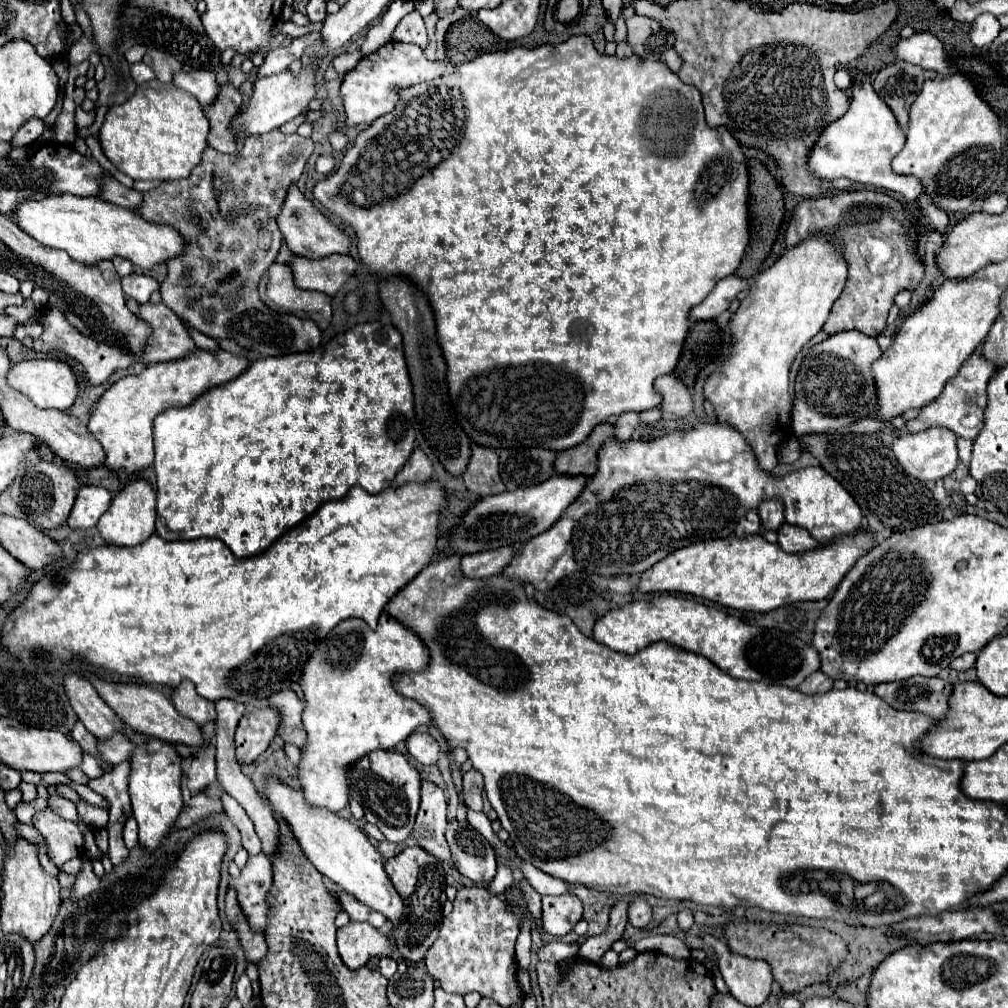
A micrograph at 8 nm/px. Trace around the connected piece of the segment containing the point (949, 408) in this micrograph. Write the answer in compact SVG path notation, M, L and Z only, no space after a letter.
M975 351L961 365L959 373L953 379L949 379L949 383L945 383L941 395L937 399L933 399L933 403L927 403L915 419L905 423L905 431L919 433L919 431L929 429L933 425L941 425L941 427L949 427L951 431L955 431L963 439L975 439L979 435L979 431L983 429L983 413L987 407L987 393L985 391L987 391L987 383L993 373L995 373L993 361L985 359L979 351Z

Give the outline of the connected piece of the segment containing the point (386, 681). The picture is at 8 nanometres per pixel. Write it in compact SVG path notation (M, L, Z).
M383 615L379 617L379 625L377 629L369 629L365 625L363 619L345 619L341 621L337 627L333 627L333 631L319 643L317 651L309 657L309 661L305 663L303 671L301 671L301 679L299 679L299 685L303 689L303 695L305 695L305 711L303 711L303 727L307 731L307 741L305 745L301 747L301 761L299 761L299 767L297 767L297 779L299 779L299 785L301 785L301 791L305 795L305 801L309 805L315 805L315 807L325 807L333 813L339 813L341 809L345 809L349 805L349 777L347 777L347 771L353 763L357 763L361 757L369 755L371 751L377 751L377 749L393 749L399 741L405 741L407 735L411 731L415 731L419 725L429 725L433 727L431 723L431 715L429 711L425 711L425 707L421 707L417 701L413 699L403 699L403 695L399 695L395 689L393 689L393 677L397 673L403 673L403 671L421 671L429 665L429 653L425 651L425 645L421 643L421 639L417 639L417 635L411 635L409 629L403 629L401 623L393 621L391 615Z

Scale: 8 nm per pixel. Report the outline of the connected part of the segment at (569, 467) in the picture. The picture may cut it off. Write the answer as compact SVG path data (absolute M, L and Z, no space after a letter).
M601 423L597 425L589 439L579 443L577 447L565 449L557 455L555 471L559 475L595 475L597 471L597 457L607 439L615 439L615 425Z

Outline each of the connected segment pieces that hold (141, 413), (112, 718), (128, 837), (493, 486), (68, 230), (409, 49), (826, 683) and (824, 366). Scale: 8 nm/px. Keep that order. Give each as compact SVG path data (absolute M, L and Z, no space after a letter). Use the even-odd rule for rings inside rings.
M195 349L183 359L153 363L139 375L121 377L103 393L87 425L107 453L105 465L115 471L127 467L129 473L149 467L153 463L153 419L169 407L185 407L193 403L213 385L223 385L225 381L235 379L249 367L249 363L247 355L233 355L223 349L217 349L215 353Z
M71 671L63 677L63 687L79 721L97 739L107 739L109 735L125 727L125 723L111 711L109 705L103 703L103 699L97 695L87 679L81 679L77 673Z
M133 817L127 819L125 823L125 829L123 829L123 841L127 845L127 849L133 849L135 845L138 845L138 826L137 821Z
M471 443L471 457L469 465L463 473L463 481L469 491L487 497L497 495L505 491L505 485L499 479L499 459L497 451L493 447L483 447L477 443Z
M53 195L39 201L29 199L17 205L15 215L19 219L19 227L27 235L43 245L67 251L71 259L85 265L123 257L141 269L151 269L153 265L183 255L185 249L185 237L175 227L169 227L167 223L151 223L137 215L137 211L117 207L101 197Z
M389 41L381 49L377 49L371 55L365 55L353 71L349 71L343 77L341 83L341 99L343 107L347 109L347 127L365 123L371 125L377 117L389 113L395 107L395 93L393 87L409 87L421 81L433 81L435 77L441 77L451 63L447 59L443 61L431 61L423 55L421 47Z
M817 671L813 675L809 675L805 679L805 683L801 683L797 687L797 691L805 693L805 695L819 695L819 693L827 693L829 689L833 689L833 679L829 679L825 673Z
M861 331L837 333L811 347L795 379L795 399L791 409L793 433L799 437L803 433L813 433L813 431L837 431L841 427L849 427L849 423L853 425L861 417L871 417L877 409L877 387L875 387L871 365L877 357L881 357L881 349L875 337L867 337Z

